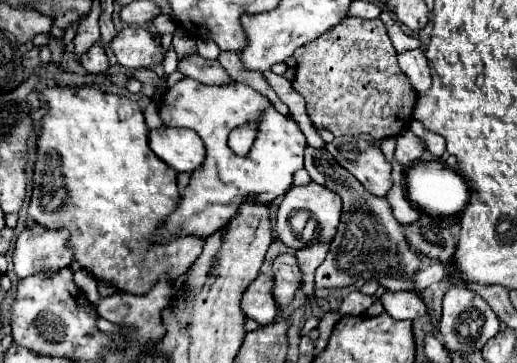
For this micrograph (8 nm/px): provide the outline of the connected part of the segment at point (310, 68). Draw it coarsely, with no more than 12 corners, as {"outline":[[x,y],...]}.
{"outline":[[379,18],[295,52],[315,128],[379,142],[417,92]]}

